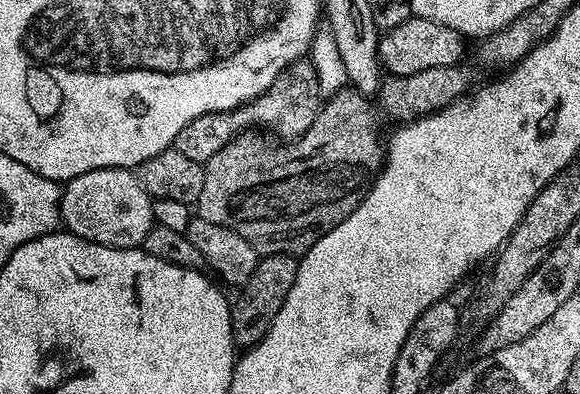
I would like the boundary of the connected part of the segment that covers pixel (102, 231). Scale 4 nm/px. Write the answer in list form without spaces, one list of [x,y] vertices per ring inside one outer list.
[[[99,168],[78,174],[63,185],[60,193],[60,219],[67,231],[83,240],[111,248],[139,248],[154,225],[152,202],[152,197],[140,185],[139,175],[126,168]]]

